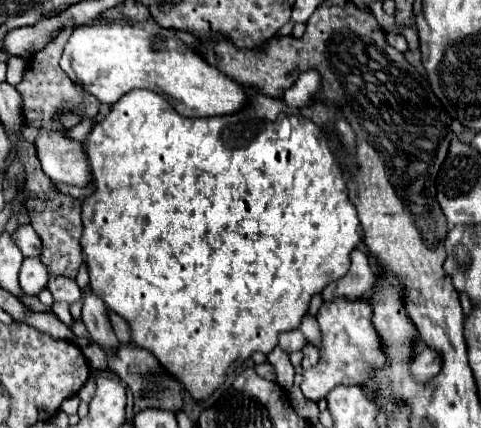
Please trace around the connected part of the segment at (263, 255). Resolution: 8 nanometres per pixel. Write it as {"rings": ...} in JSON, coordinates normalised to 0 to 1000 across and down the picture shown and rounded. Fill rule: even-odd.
{"rings":[[[638,166],[622,180],[622,189],[609,199],[609,208],[593,213],[588,236],[555,227],[555,222],[522,222],[522,245],[489,269],[472,273],[422,273],[422,278],[397,278],[376,273],[339,227],[331,227],[318,213],[301,208],[277,208],[235,255],[227,269],[206,283],[185,320],[181,320],[181,367],[185,386],[198,414],[198,451],[173,465],[173,554],[168,554],[168,582],[177,596],[177,619],[189,647],[189,680],[214,699],[214,708],[247,731],[268,755],[268,778],[277,787],[277,801],[293,815],[310,815],[376,900],[385,900],[389,918],[422,918],[418,937],[435,932],[447,909],[455,909],[472,881],[472,862],[480,848],[509,843],[530,820],[563,825],[576,811],[576,787],[588,773],[609,773],[626,759],[630,736],[642,722],[647,694],[667,685],[688,657],[709,652],[726,633],[726,591],[751,568],[751,554],[742,544],[746,512],[738,507],[734,474],[721,460],[721,437],[713,423],[713,404],[705,390],[705,376],[680,343],[680,315],[667,297],[659,297],[651,283],[634,278],[622,259],[622,250],[642,245],[647,227],[667,208],[667,180],[659,166]],[[597,269],[609,297],[609,311],[597,329],[584,329],[576,320],[580,278]]]}

